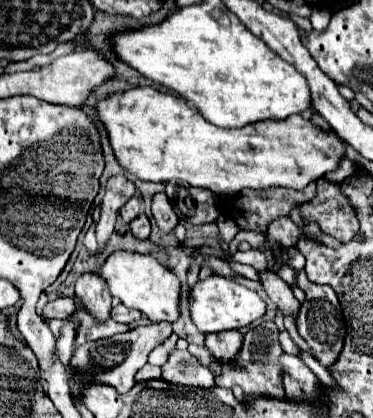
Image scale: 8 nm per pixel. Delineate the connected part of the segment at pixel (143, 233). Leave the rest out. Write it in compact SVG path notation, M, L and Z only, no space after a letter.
M139 214L129 226L133 230L133 236L137 236L139 240L147 240L151 234L151 224L149 224L149 218L145 214Z

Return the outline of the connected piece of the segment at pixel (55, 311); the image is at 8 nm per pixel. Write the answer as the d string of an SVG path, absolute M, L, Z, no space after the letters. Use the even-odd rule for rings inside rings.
M57 298L53 302L47 302L43 308L43 318L47 320L65 319L76 311L73 298Z

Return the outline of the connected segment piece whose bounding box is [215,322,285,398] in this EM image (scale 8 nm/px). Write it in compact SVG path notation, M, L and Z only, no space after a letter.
M261 322L257 328L249 330L245 334L245 342L239 354L239 368L229 370L229 366L223 366L223 374L215 378L217 386L221 388L233 388L235 384L243 388L245 394L273 394L273 398L283 398L283 386L281 386L281 366L279 356L283 354L279 346L279 330L275 322Z

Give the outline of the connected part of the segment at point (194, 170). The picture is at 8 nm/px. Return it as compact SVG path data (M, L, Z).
M151 86L113 94L99 102L95 110L109 132L119 164L149 182L177 178L215 194L235 194L243 188L265 190L273 186L303 190L309 182L337 170L345 158L345 142L333 130L323 132L299 114L285 122L257 122L257 128L253 124L225 130L209 124L183 98L157 92Z

